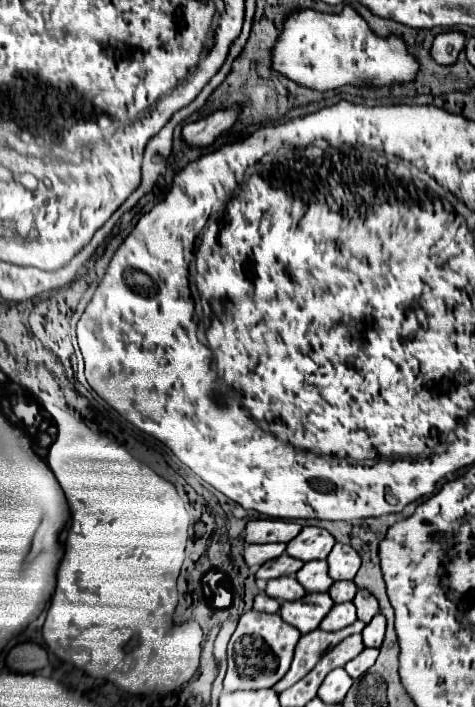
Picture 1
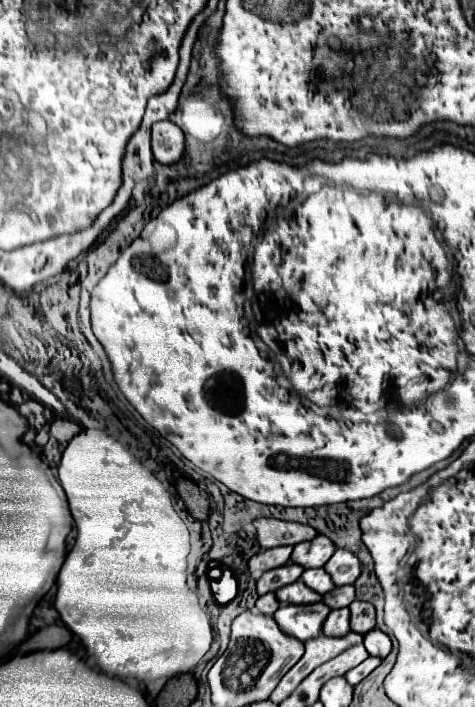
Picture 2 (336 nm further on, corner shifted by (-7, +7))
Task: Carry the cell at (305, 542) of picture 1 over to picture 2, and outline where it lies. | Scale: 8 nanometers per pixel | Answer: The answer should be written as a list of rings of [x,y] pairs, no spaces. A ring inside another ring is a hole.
[[[318,535],[314,537],[314,541],[304,541],[302,545],[296,545],[292,551],[292,561],[302,565],[304,569],[310,567],[324,567],[324,563],[334,555],[336,545],[324,537]]]

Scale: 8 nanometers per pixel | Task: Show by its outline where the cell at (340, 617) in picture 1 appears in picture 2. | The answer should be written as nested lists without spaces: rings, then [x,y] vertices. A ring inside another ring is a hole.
[[[348,607],[346,609],[334,609],[322,625],[322,633],[328,635],[328,637],[342,637],[348,631],[350,631],[350,611],[348,611]]]

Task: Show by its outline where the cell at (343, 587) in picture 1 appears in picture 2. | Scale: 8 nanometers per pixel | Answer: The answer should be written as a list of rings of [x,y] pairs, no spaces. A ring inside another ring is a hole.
[[[344,585],[344,587],[336,587],[336,589],[332,589],[330,593],[326,593],[322,601],[324,601],[330,609],[342,609],[342,607],[348,607],[354,599],[356,599],[356,589],[354,589],[354,585]]]

